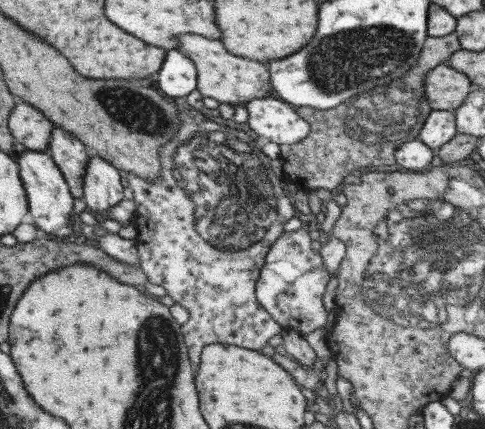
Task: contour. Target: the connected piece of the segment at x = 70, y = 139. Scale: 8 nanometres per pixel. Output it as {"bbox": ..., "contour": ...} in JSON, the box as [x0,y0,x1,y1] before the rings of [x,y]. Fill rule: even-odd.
{"bbox":[49,126,93,200],"contour":[[[59,126],[54,130],[49,152],[66,174],[73,196],[85,200],[86,176],[93,152],[76,134]]]}

